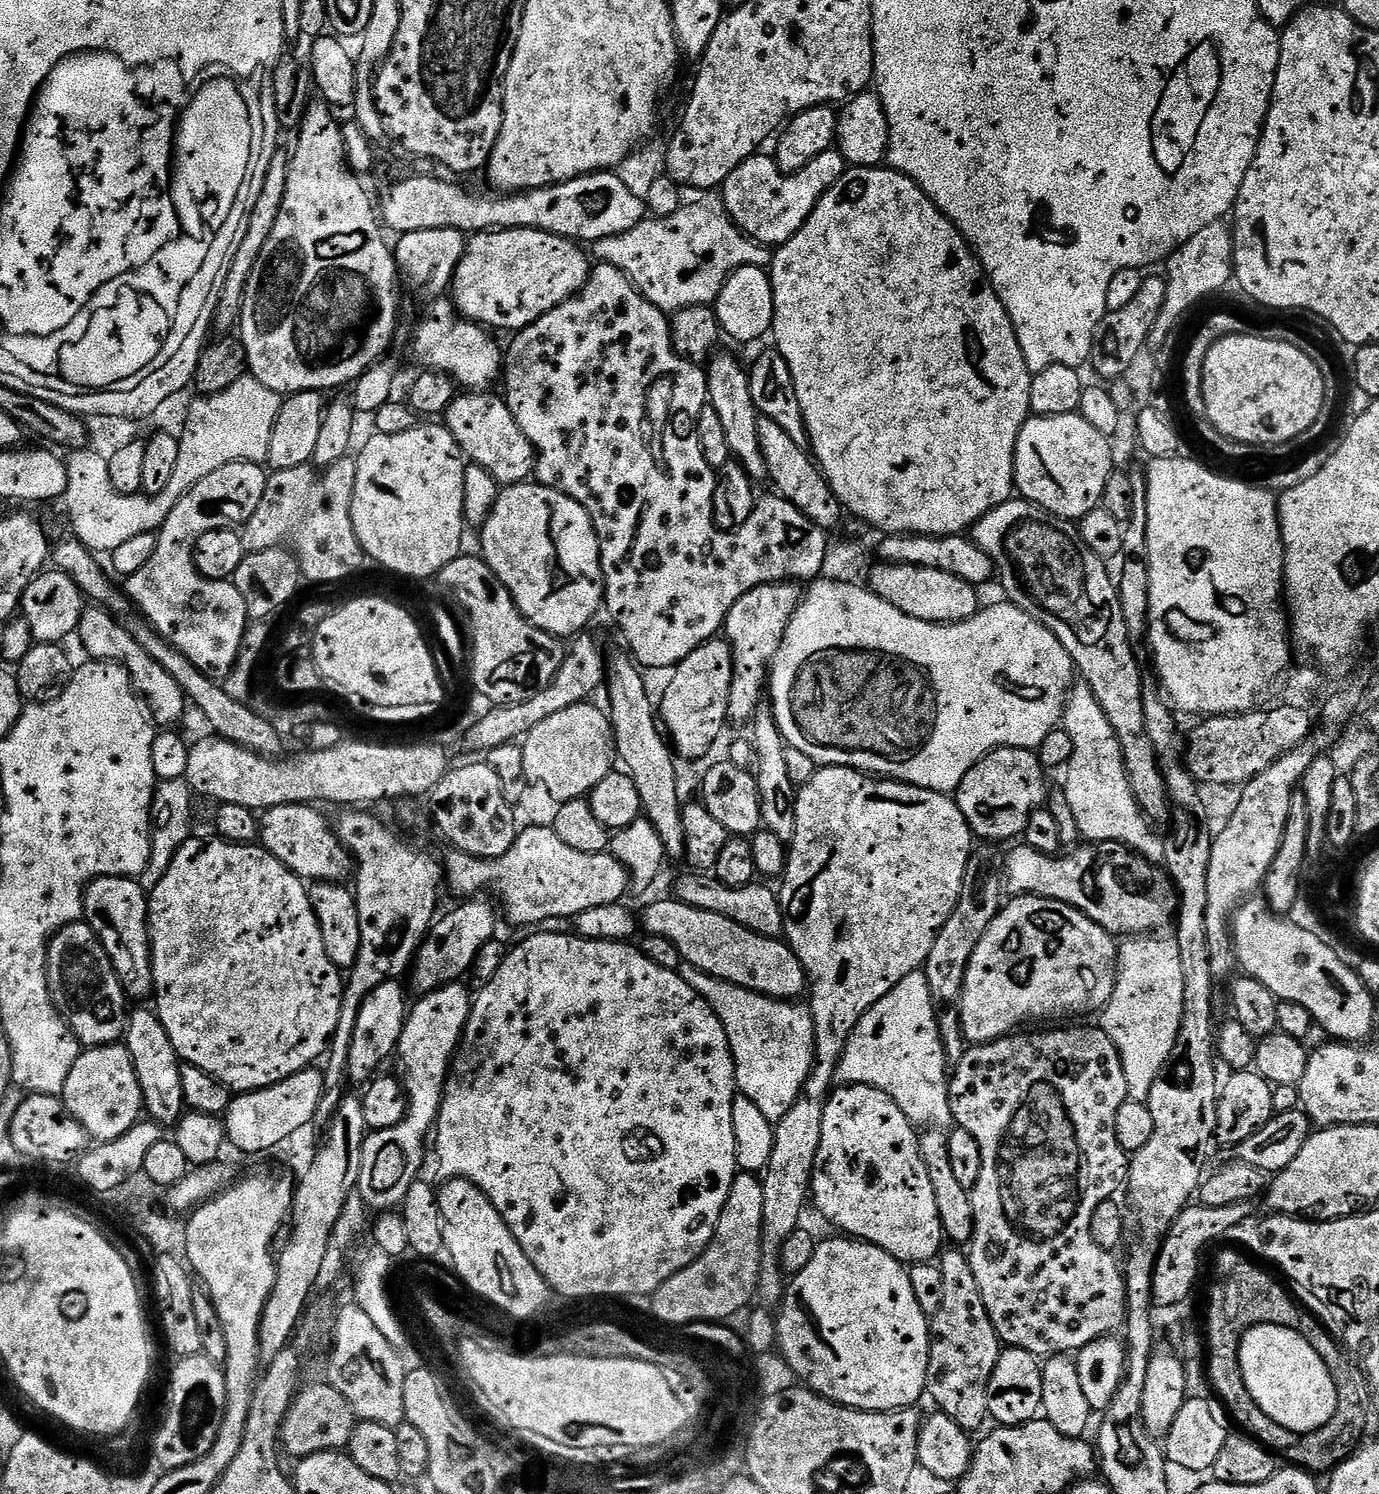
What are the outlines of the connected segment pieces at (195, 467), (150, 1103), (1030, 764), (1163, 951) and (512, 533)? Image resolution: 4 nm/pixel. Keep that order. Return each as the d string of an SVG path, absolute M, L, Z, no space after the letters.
M250 374L238 378L238 382L234 382L234 386L226 386L226 390L222 390L218 394L193 399L184 433L178 438L180 449L178 450L178 463L174 465L174 478L170 478L170 482L167 484L166 490L162 490L162 494L153 496L122 494L114 488L114 482L110 482L108 457L96 452L91 446L69 451L66 456L68 477L62 504L68 507L68 520L72 523L71 535L75 539L81 540L91 552L112 553L118 546L125 544L130 538L137 537L138 534L159 533L166 518L170 518L170 510L174 510L174 506L178 506L182 494L186 494L194 486L198 486L198 482L202 482L202 478L214 474L214 470L226 466L229 462L264 464L267 461L270 454L270 434L274 434L274 422L278 422L281 403L281 393L270 390L270 386L262 386L262 382L258 382L258 378L254 378Z
M140 1006L131 1013L126 1025L126 1047L134 1062L134 1070L138 1074L138 1086L144 1095L144 1112L161 1126L175 1126L186 1111L182 1094L182 1074L180 1055L174 1050L174 1042L170 1042L170 1034L166 1034L166 1026L162 1026L151 1007Z
M996 748L987 756L982 757L976 765L962 778L955 790L954 799L962 810L966 822L972 828L973 837L984 842L1001 842L1023 837L1026 822L1030 822L1030 814L1036 808L1045 807L1050 791L1046 781L1046 769L1040 762L1040 757L1030 748Z
M1145 934L1142 936L1130 936L1121 939L1118 944L1118 959L1116 962L1116 985L1114 994L1110 994L1110 1002L1099 1013L1098 1024L1104 1029L1105 1034L1114 1042L1118 1050L1118 1058L1122 1058L1122 1074L1126 1074L1126 1090L1128 1099L1134 1102L1148 1103L1148 1095L1154 1086L1154 1078L1158 1078L1158 1070L1166 1066L1166 1058L1170 1058L1170 1050L1174 1050L1174 1038L1178 1038L1178 1026L1182 1022L1182 961L1178 958L1178 942L1171 935L1164 934Z
M539 482L509 484L501 487L498 498L490 510L490 518L486 518L483 528L479 529L478 536L480 536L481 550L479 549L479 551L482 553L482 558L488 563L490 570L494 570L494 574L502 582L502 586L506 586L506 590L510 590L510 594L514 598L514 602L518 606L520 613L538 630L549 632L551 636L557 638L565 638L564 636L576 638L587 629L584 627L595 618L596 611L601 611L604 602L604 575L602 574L602 562L600 561L598 534L594 530L590 514L581 504L574 502L574 498L570 498L564 492L548 488Z

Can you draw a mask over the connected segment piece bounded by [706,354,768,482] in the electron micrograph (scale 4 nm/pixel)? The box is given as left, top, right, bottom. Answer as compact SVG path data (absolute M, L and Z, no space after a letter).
M716 354L707 361L708 404L718 414L722 427L726 430L726 443L729 444L733 457L740 461L746 474L753 482L763 481L768 475L764 451L758 442L758 422L761 415L756 411L754 398L750 394L749 373L740 369L740 364L732 356Z

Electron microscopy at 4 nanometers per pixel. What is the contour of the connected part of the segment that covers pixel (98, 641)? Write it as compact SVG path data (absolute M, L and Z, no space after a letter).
M103 606L85 607L80 619L79 636L91 659L110 660L113 664L123 664L124 669L130 674L136 695L144 701L144 707L148 709L157 725L176 726L176 723L183 718L186 697L182 686L178 686L178 682L158 662L154 662L154 658L150 658L150 654L146 654L146 650L142 650L142 646L138 646L138 642L134 642L127 627L107 608Z

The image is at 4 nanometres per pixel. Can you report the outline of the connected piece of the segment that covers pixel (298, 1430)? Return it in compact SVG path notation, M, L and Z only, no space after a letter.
M327 1382L301 1387L296 1393L290 1410L280 1428L280 1442L285 1453L295 1458L313 1456L319 1452L339 1452L347 1449L350 1434L354 1434L358 1417L350 1402L334 1390L334 1386Z

